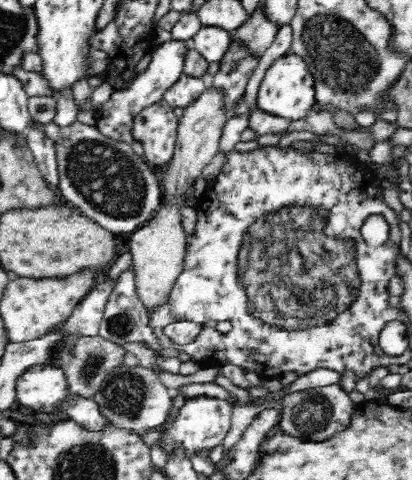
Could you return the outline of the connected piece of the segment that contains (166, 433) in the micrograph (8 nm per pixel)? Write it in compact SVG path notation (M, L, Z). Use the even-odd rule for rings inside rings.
M204 396L187 398L182 406L176 408L176 412L170 406L166 422L156 428L148 428L143 434L144 441L150 448L160 448L166 454L167 460L179 457L179 454L191 459L220 446L230 431L233 412L234 407L227 400Z

